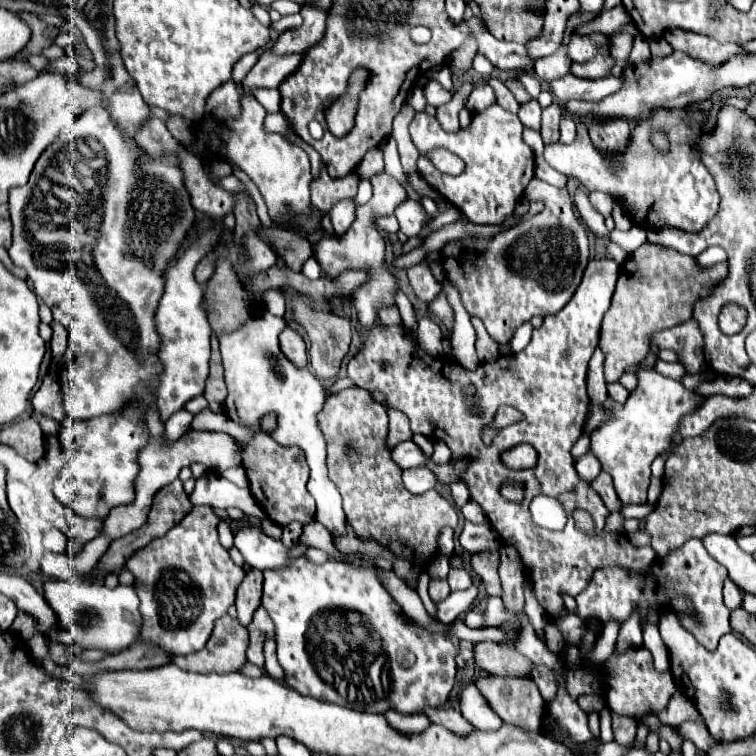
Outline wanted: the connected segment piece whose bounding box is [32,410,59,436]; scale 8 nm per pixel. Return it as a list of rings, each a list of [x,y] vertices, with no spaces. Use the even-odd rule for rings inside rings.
[[[32,411],[32,415],[37,417],[39,424],[46,435],[57,436],[56,430],[59,430],[59,423],[53,419],[50,419],[36,411]]]

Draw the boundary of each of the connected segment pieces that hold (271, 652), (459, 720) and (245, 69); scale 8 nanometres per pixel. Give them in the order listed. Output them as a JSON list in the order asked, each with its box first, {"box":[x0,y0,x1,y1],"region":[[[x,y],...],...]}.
[{"box":[264,638,286,680],"region":[[[268,638],[266,644],[264,644],[264,648],[268,648],[268,652],[266,652],[266,670],[268,670],[268,674],[272,678],[282,678],[284,680],[286,674],[284,674],[280,662],[276,658],[276,642],[274,642],[274,638]]]},{"box":[424,706,474,734],"region":[[[442,706],[442,708],[426,708],[424,714],[432,720],[432,724],[442,724],[448,730],[454,730],[454,734],[470,734],[470,730],[474,730],[470,726],[470,722],[466,722],[466,718],[460,714],[460,710]]]},{"box":[232,52,258,82],"region":[[[256,52],[242,56],[242,58],[234,64],[232,80],[234,80],[234,82],[242,82],[242,80],[244,80],[244,76],[250,72],[250,68],[256,64],[256,60],[258,60],[258,54],[256,54]]]}]

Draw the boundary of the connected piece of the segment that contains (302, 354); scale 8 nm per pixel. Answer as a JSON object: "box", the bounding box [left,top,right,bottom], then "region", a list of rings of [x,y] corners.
{"box":[280,326,308,366],"region":[[[286,326],[286,330],[282,330],[282,334],[280,334],[280,348],[296,366],[308,366],[306,340],[292,326]]]}

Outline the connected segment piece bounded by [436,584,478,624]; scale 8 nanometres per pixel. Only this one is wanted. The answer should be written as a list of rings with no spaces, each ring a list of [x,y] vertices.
[[[472,584],[466,590],[460,590],[460,592],[450,592],[450,596],[438,604],[436,620],[444,622],[444,624],[452,622],[460,612],[466,612],[474,604],[476,598],[478,598],[478,586],[476,584]]]

